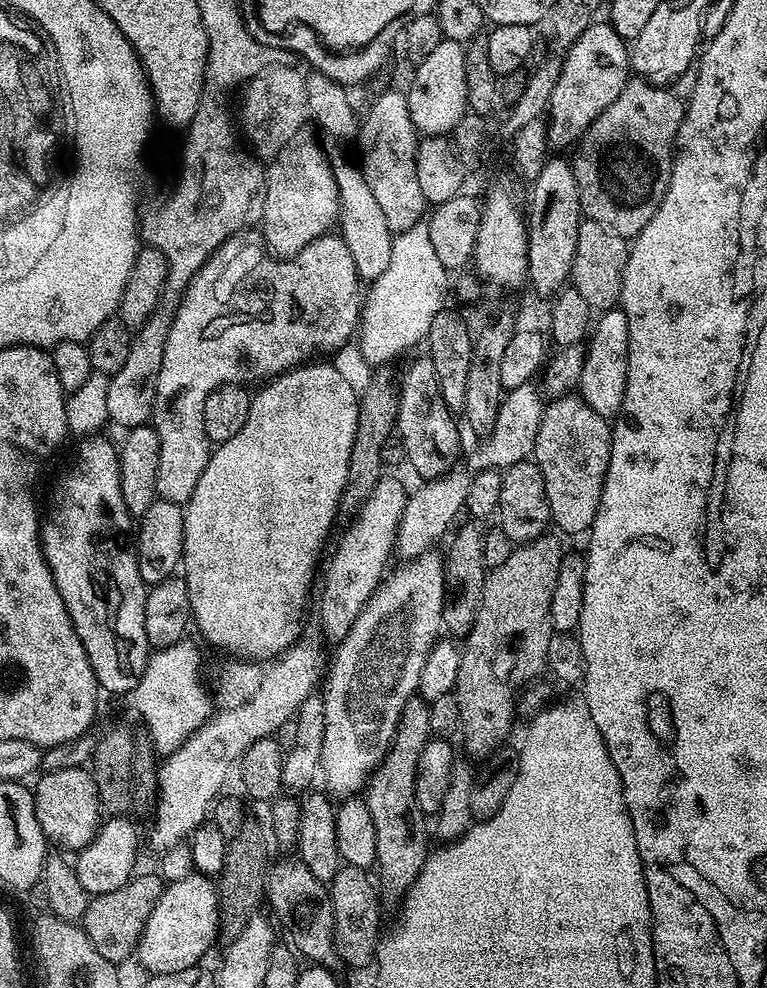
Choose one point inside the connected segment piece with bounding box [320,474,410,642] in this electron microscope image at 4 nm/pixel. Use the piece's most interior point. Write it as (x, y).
(357, 568)

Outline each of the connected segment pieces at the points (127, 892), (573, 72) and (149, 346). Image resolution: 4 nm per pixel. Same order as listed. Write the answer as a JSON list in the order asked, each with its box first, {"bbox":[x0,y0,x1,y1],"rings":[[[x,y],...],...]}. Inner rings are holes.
[{"bbox":[82,871,166,965],"rings":[[[155,871],[145,876],[133,875],[118,890],[110,890],[101,896],[92,896],[86,906],[86,914],[82,921],[84,933],[94,942],[94,950],[102,954],[111,964],[123,965],[123,960],[132,960],[136,948],[140,945],[142,934],[146,930],[146,922],[150,914],[154,914],[154,906],[158,906],[158,898],[162,898],[166,884]]]},{"bbox":[547,23,630,149],"rings":[[[611,23],[591,24],[563,53],[558,82],[554,82],[554,94],[550,94],[547,111],[548,142],[553,149],[571,149],[583,138],[598,114],[622,94],[630,79],[629,49]]]},{"bbox":[107,302,173,430],"rings":[[[168,302],[161,303],[156,313],[133,335],[130,355],[126,357],[122,370],[118,370],[110,377],[107,405],[109,407],[108,418],[113,425],[121,424],[121,429],[127,430],[151,421],[152,402],[156,398],[153,385],[156,382],[156,375],[160,373],[168,327],[172,324],[173,315],[173,305],[168,305]]]}]

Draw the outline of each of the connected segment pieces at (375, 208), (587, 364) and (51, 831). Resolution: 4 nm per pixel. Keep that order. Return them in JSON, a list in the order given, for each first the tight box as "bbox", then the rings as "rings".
[{"bbox":[322,137,393,282],"rings":[[[333,137],[326,142],[322,147],[328,158],[329,168],[334,174],[335,184],[339,186],[338,228],[341,228],[339,229],[341,239],[350,250],[351,257],[354,258],[356,273],[360,275],[361,281],[374,282],[380,277],[382,270],[386,270],[386,266],[389,265],[392,257],[393,235],[381,206],[375,201],[373,191],[365,181],[363,169],[359,165],[352,164],[343,139]]]},{"bbox":[579,306,628,418],"rings":[[[617,306],[599,313],[586,340],[579,395],[599,416],[612,418],[624,407],[628,377],[628,323],[624,309]]]},{"bbox":[34,767,102,850],"rings":[[[87,767],[63,768],[44,772],[34,787],[36,817],[45,837],[64,848],[79,850],[85,848],[96,836],[96,829],[102,823],[100,799],[96,793],[96,783]]]}]

